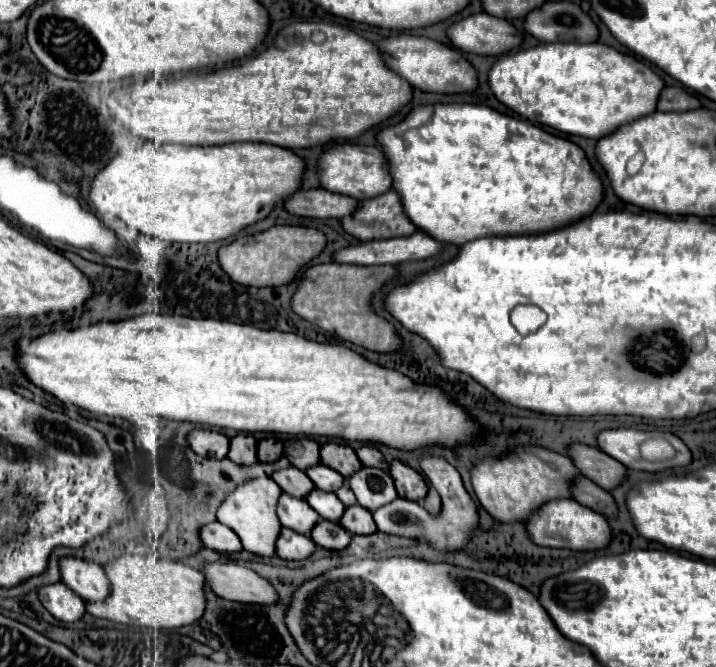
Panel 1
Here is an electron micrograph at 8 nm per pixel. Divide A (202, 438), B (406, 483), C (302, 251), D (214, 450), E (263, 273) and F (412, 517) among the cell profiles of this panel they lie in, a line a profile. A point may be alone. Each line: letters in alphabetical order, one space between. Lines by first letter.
A D
B
C E
F

